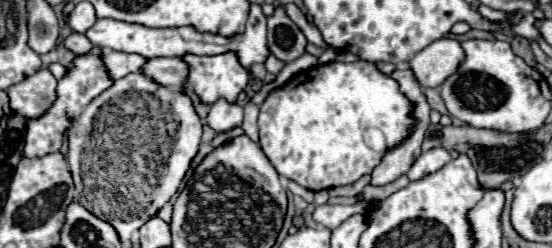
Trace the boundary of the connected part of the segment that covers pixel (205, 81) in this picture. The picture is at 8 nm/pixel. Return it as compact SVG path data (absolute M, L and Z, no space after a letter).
M234 51L212 57L182 55L180 59L188 65L186 87L192 87L204 105L214 105L220 99L236 103L240 91L248 85L250 75L238 63Z

